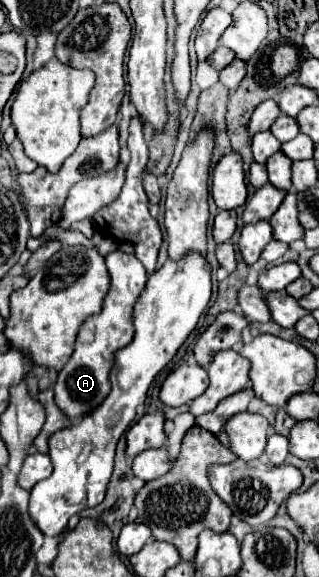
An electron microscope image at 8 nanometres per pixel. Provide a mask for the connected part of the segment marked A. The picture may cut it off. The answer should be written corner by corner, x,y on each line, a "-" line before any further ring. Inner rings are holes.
111,251
105,255
105,263
111,275
111,287
103,301
103,309
99,315
87,317
79,327
75,351
69,363
59,371
59,379
55,385
55,401
71,421
83,417
85,413
89,413
89,409
93,409
107,397
109,371
113,367
115,351
129,345
133,339
133,305
147,281
143,263
131,253

